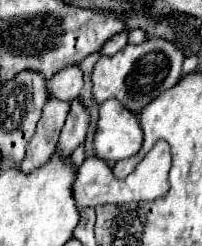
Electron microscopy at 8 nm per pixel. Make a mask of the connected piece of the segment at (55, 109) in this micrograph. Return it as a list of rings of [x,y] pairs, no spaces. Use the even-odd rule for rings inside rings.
[[[49,98],[49,102],[43,106],[43,116],[37,124],[37,132],[31,138],[27,154],[19,166],[25,174],[37,170],[51,158],[53,150],[57,148],[57,134],[65,124],[69,106],[71,106],[69,102],[61,102],[57,98]]]

